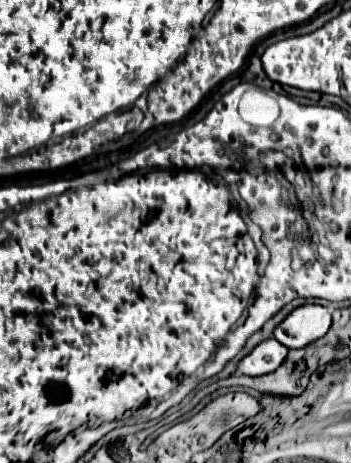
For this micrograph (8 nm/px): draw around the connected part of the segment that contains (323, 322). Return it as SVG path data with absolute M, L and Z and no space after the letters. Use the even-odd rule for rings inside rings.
M315 304L295 308L275 330L273 338L287 348L305 348L325 336L331 326L331 310Z

